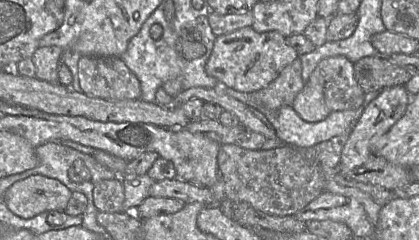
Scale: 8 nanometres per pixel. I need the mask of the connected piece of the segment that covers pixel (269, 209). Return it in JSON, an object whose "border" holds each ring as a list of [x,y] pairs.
{"border":[[[350,132],[313,146],[322,166],[313,166],[297,151],[296,146],[280,144],[272,149],[248,150],[237,144],[221,144],[217,155],[220,177],[224,183],[225,197],[243,201],[255,209],[277,216],[295,215],[325,191],[324,171],[337,169],[344,145]]]}

